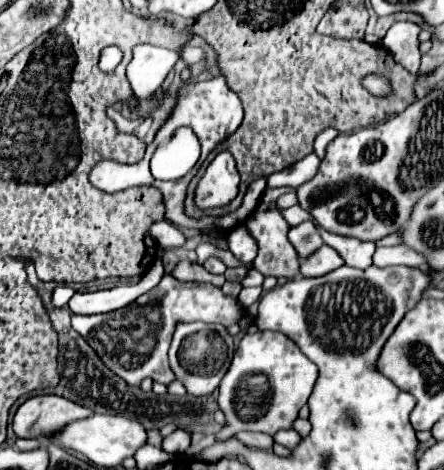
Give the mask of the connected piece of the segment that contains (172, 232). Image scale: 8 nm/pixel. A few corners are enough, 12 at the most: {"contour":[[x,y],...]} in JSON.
{"contour":[[169,220],[153,222],[151,236],[161,248],[182,246],[186,238]]}

